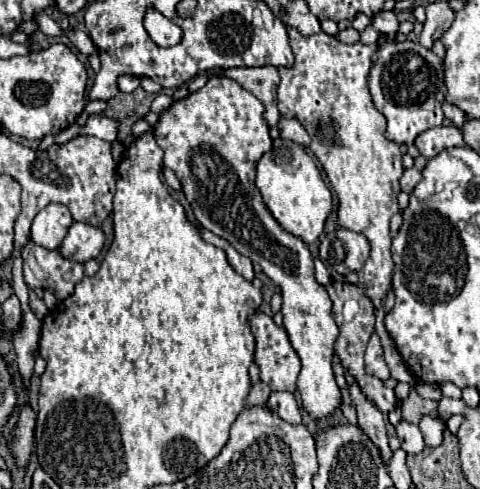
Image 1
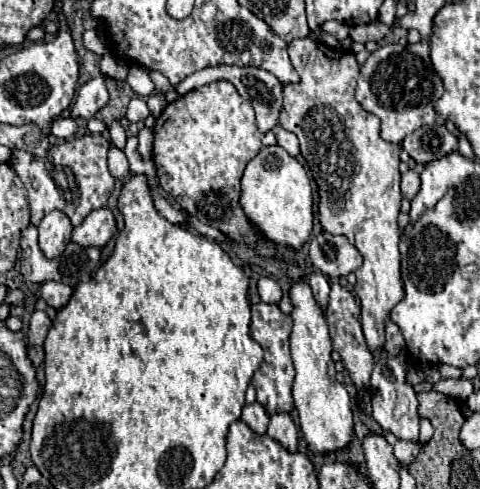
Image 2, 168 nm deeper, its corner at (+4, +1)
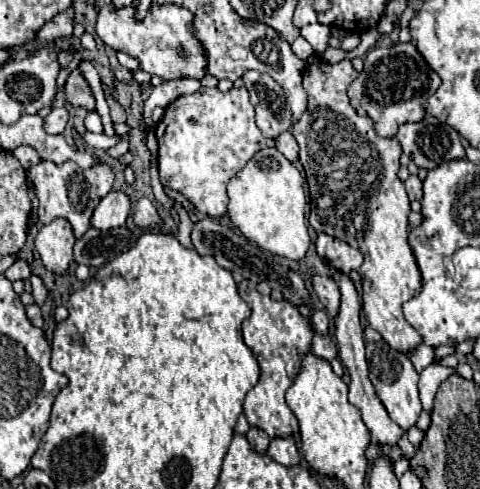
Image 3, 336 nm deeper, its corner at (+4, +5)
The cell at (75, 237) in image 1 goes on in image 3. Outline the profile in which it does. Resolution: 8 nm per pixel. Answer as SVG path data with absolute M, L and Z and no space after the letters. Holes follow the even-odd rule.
M111 191L107 197L103 197L91 217L91 225L95 229L107 231L111 227L125 225L127 217L131 213L131 199L123 191Z

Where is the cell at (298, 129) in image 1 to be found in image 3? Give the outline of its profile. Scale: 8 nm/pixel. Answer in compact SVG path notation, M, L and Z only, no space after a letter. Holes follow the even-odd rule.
M287 131L287 133L281 133L277 139L275 139L275 143L277 143L277 149L293 163L293 161L297 161L297 155L299 155L299 147L297 147L297 141L295 141L295 137Z

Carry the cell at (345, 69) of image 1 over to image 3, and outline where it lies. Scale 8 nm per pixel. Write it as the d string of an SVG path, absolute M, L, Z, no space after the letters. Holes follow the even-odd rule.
M317 59L307 65L303 87L309 97L309 107L307 113L293 123L291 133L299 143L299 161L303 163L309 185L311 227L363 253L365 261L359 273L363 277L365 319L395 351L411 353L423 341L405 321L401 307L421 293L421 271L407 239L411 205L403 181L397 177L401 149L395 137L379 137L373 129L373 121L351 107L345 91L357 75L349 59L337 65Z

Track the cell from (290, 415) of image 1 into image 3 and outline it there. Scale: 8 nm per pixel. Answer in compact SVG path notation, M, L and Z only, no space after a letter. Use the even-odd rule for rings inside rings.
M293 437L273 439L271 445L269 445L267 455L283 467L293 467L293 465L299 463L299 451L297 451L297 445L295 445Z

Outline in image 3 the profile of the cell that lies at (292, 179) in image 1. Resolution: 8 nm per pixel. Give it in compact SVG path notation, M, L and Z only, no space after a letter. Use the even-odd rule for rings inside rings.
M275 147L257 151L249 163L229 181L227 217L261 249L287 259L303 259L309 247L305 223L305 191L301 173Z

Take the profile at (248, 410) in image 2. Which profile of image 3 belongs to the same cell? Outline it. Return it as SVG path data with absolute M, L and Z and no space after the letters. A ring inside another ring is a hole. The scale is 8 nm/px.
M249 429L249 433L245 435L247 439L249 439L249 443L251 443L251 447L257 451L257 453L265 453L267 451L267 447L269 447L269 437L267 437L267 433L263 433L263 431L259 431L259 429Z

